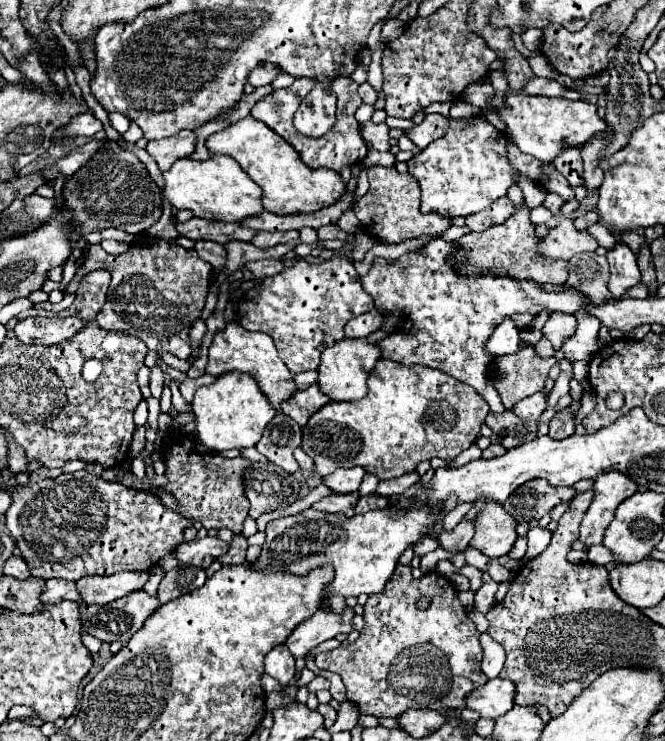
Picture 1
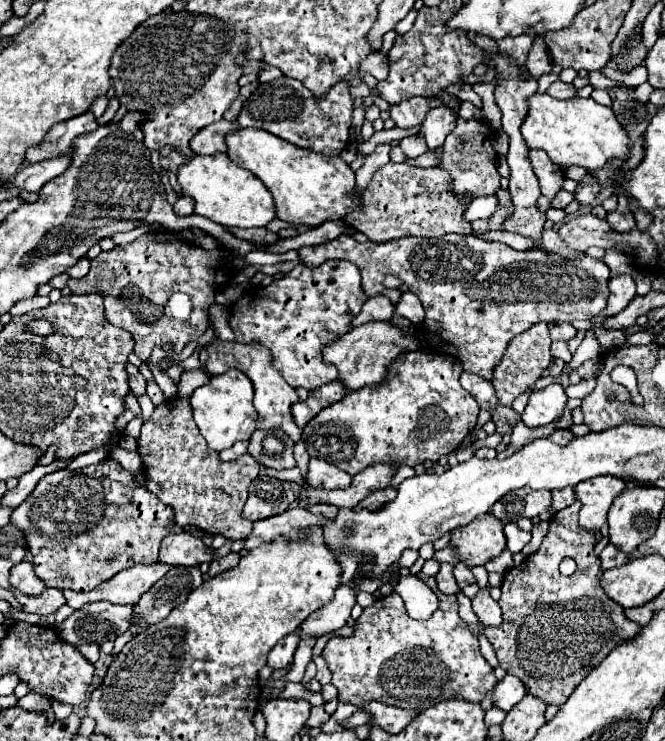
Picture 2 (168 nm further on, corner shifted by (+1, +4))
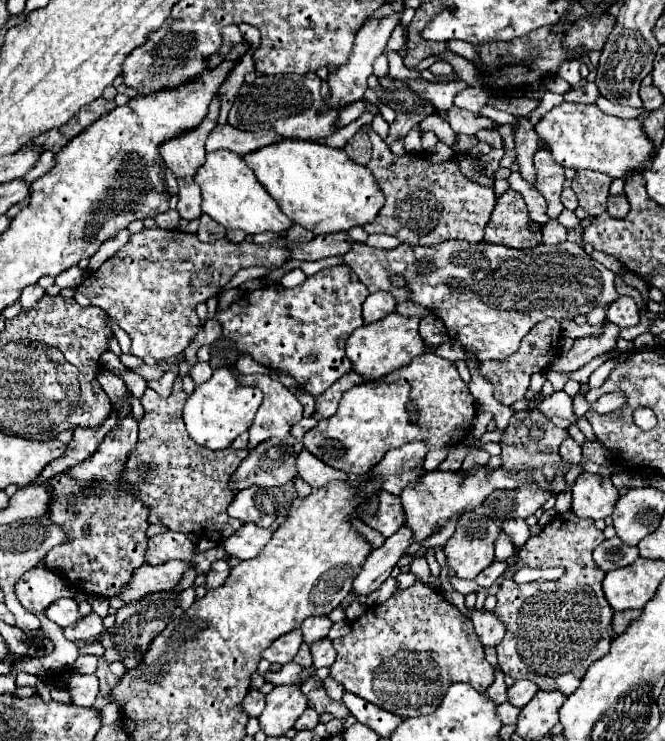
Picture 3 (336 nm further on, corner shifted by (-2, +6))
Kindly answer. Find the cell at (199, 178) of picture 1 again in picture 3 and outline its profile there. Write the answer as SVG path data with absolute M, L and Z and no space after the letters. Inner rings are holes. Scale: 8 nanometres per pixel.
M228 150L206 154L206 162L196 172L196 184L202 188L202 212L222 224L226 230L238 228L250 236L260 232L282 234L294 224L280 212L276 200L264 190L254 172L238 154L232 154Z

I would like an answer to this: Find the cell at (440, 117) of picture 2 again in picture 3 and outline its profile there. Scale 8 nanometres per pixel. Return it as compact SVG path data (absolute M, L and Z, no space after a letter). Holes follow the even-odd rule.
M452 108L448 112L448 122L452 126L454 132L458 134L476 134L478 130L492 130L496 128L496 122L492 122L490 118L484 118L482 114L474 114L470 110L464 108Z

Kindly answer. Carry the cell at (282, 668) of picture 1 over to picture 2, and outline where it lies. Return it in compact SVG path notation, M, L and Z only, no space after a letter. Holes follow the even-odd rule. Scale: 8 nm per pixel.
M293 632L293 634L281 638L281 642L277 642L277 646L269 652L267 666L273 670L289 668L293 664L293 654L295 654L297 646L299 646L299 634Z

